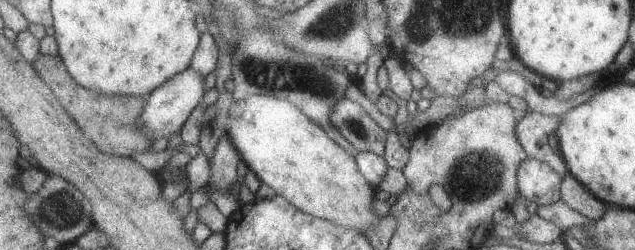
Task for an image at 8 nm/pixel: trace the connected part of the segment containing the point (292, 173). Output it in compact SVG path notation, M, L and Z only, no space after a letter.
M259 95L240 100L225 123L225 132L231 136L242 160L259 176L261 183L267 184L277 195L284 196L303 212L355 228L361 234L379 222L381 216L373 210L378 189L359 170L356 157L335 142L321 124L309 118L289 99Z

